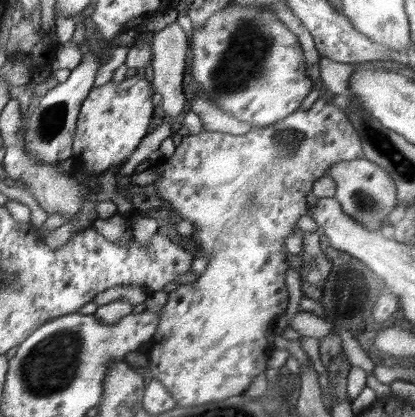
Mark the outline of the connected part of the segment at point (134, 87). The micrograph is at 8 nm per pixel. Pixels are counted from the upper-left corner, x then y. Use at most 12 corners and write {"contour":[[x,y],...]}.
{"contour":[[150,80],[93,86],[72,158],[95,176],[122,166],[149,132]]}

